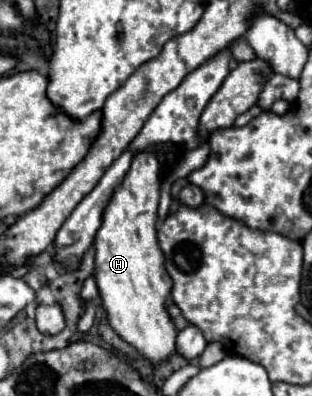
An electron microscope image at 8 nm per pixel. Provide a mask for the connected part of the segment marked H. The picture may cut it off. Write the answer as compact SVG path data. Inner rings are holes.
M153 147L137 151L133 155L129 171L125 173L123 181L113 191L109 203L103 209L103 223L95 235L95 281L103 307L109 315L109 323L127 343L131 343L141 355L145 355L153 363L165 361L171 353L175 353L177 335L177 329L171 327L171 319L167 319L167 311L163 311L163 303L171 293L171 277L165 271L165 257L157 243L157 205L161 185L159 169L161 165Z

